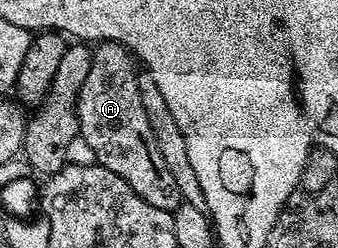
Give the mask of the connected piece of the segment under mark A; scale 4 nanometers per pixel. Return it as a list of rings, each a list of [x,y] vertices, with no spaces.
[[[101,42],[91,50],[89,76],[85,76],[77,100],[79,138],[91,149],[95,157],[92,159],[109,168],[109,172],[117,172],[141,200],[153,204],[153,208],[174,212],[184,201],[161,156],[157,138],[141,104],[139,77],[134,65],[131,51],[120,42]]]

